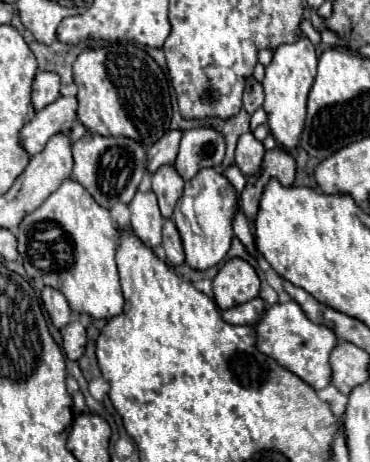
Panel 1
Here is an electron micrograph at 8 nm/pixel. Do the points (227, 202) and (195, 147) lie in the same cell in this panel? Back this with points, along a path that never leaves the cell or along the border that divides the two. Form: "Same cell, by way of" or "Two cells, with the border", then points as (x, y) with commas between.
Two cells, with the border (185, 182), (188, 182), (190, 179), (193, 179), (202, 169), (214, 168)

